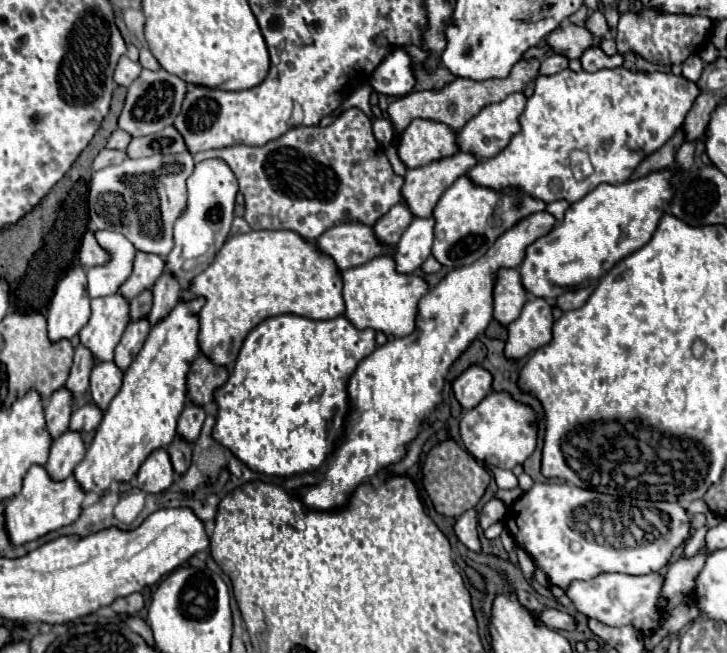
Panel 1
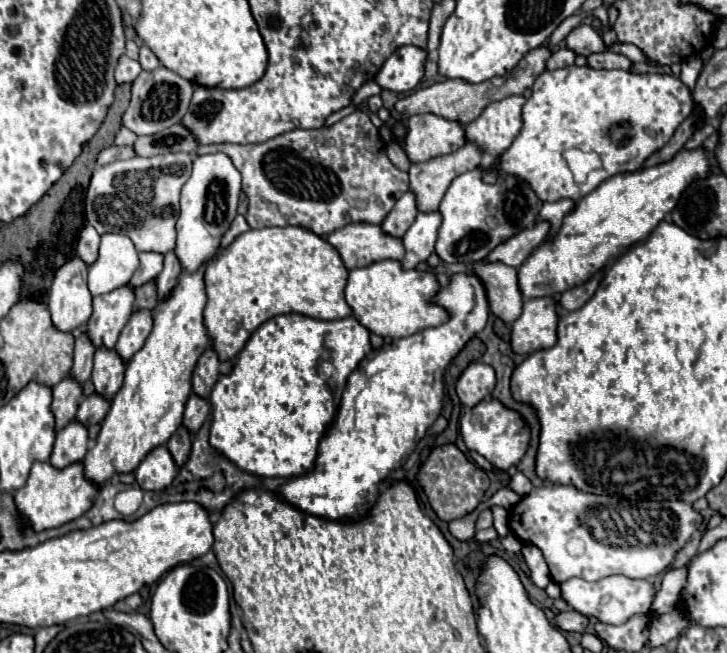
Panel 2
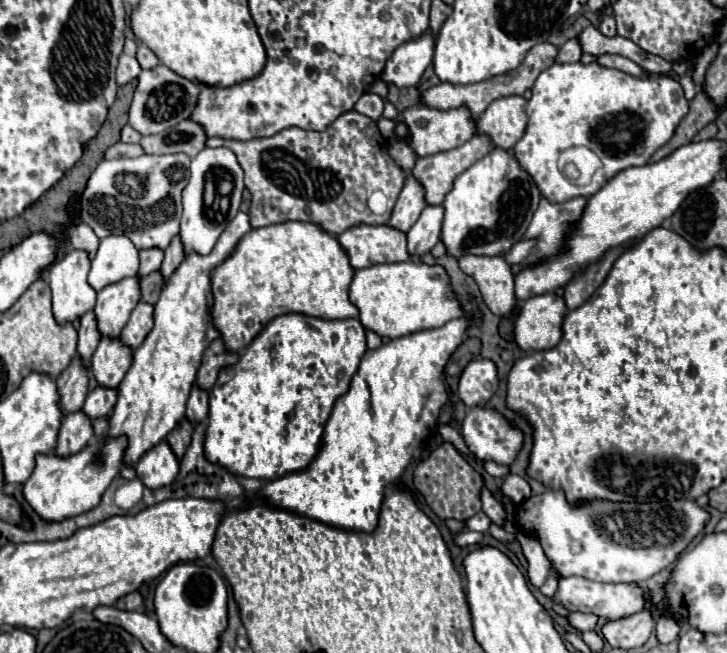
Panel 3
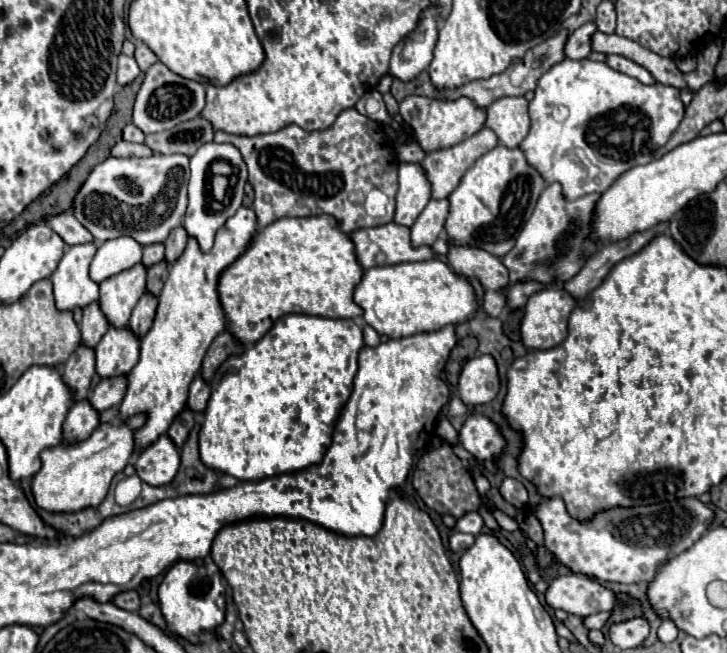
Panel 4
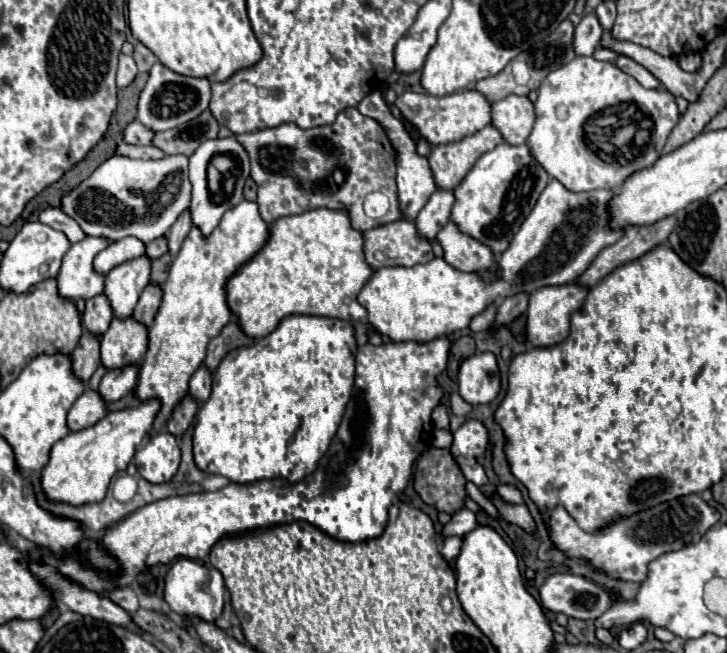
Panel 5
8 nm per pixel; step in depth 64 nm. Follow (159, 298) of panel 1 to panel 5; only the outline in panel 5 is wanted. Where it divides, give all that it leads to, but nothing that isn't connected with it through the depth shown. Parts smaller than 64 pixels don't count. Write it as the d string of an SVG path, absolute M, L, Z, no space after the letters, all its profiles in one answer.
M188 210L184 214L180 214L180 218L176 220L176 224L168 230L166 234L166 240L168 240L168 252L172 256L176 256L176 252L180 250L180 244L184 242L184 238L188 236L192 224L190 224L190 216L188 216Z

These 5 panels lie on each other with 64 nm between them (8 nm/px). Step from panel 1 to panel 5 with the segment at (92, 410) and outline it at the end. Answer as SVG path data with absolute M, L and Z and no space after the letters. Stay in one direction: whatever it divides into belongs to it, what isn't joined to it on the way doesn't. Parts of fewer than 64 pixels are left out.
M136 364L106 372L106 376L100 382L98 394L104 398L104 402L116 402L130 394L134 384L136 384Z

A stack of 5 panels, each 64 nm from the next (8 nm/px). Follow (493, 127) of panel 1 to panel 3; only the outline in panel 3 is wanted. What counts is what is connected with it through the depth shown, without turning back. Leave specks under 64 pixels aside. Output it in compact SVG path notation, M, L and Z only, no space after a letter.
M506 96L494 100L486 112L476 120L476 134L484 134L496 148L510 150L526 128L524 96Z

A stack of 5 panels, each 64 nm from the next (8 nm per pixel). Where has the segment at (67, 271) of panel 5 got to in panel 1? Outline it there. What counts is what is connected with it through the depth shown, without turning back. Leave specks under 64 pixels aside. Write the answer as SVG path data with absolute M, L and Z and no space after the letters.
M82 266L72 268L56 286L48 310L48 338L50 342L72 340L90 318L90 296L86 274Z

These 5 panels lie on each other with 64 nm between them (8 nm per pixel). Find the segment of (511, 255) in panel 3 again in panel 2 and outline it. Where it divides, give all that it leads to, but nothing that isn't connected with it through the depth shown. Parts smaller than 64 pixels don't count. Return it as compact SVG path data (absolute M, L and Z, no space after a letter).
M540 220L534 226L516 232L516 236L510 236L504 244L498 244L484 258L484 262L502 262L506 266L518 268L530 256L530 252L548 236L548 232L550 224L546 220Z

